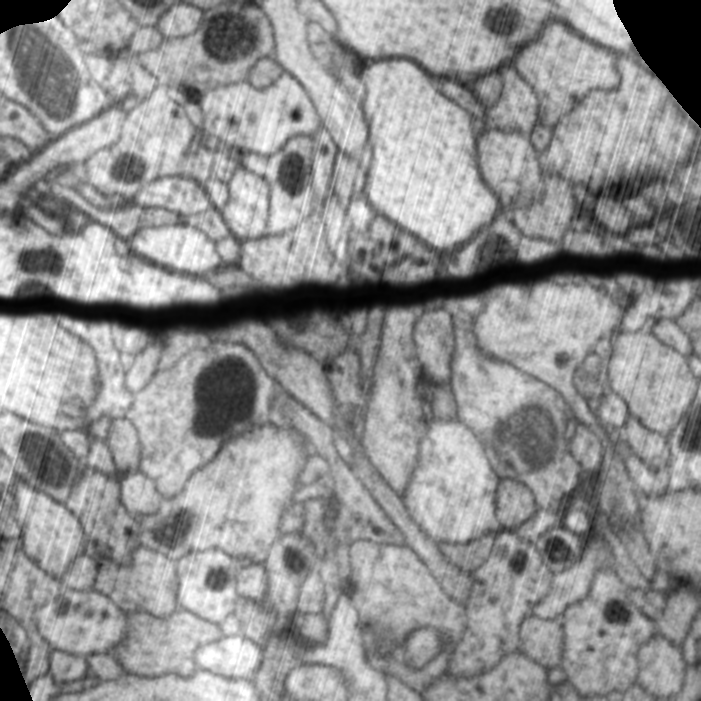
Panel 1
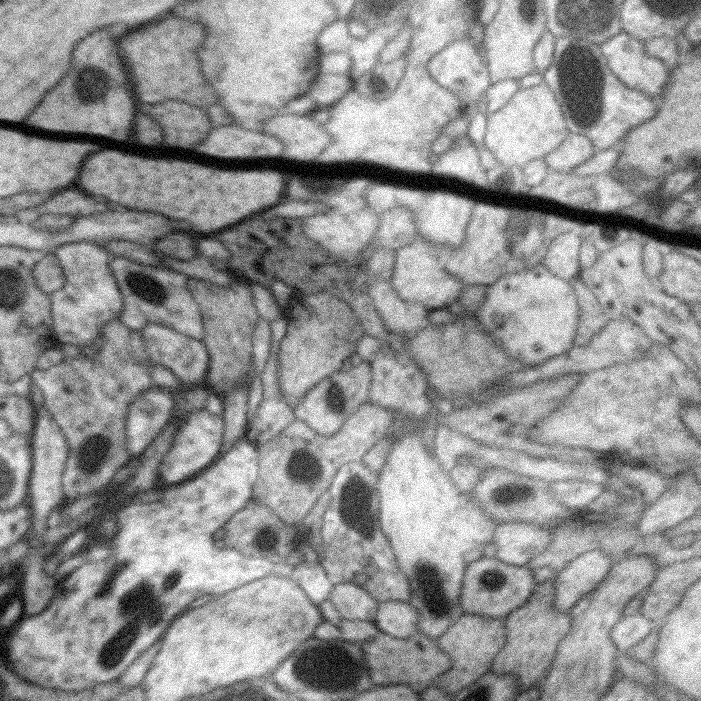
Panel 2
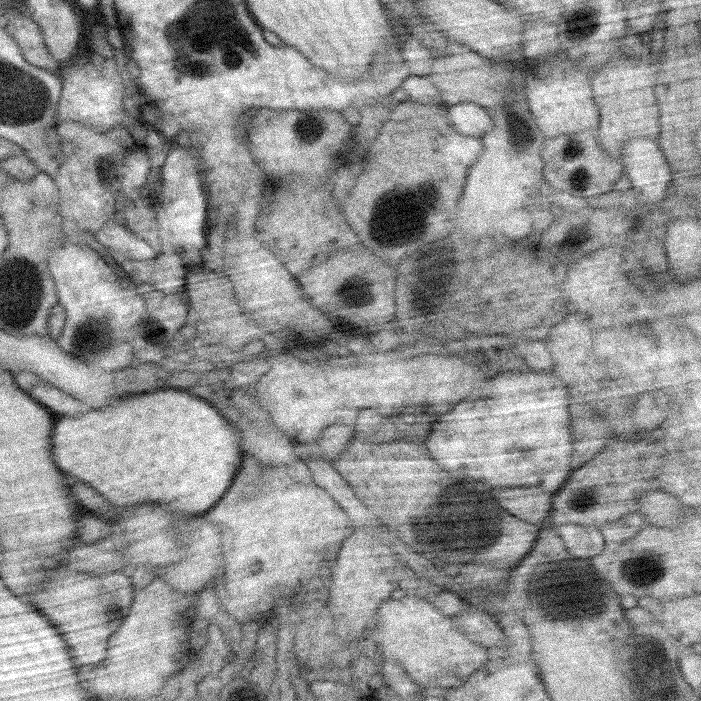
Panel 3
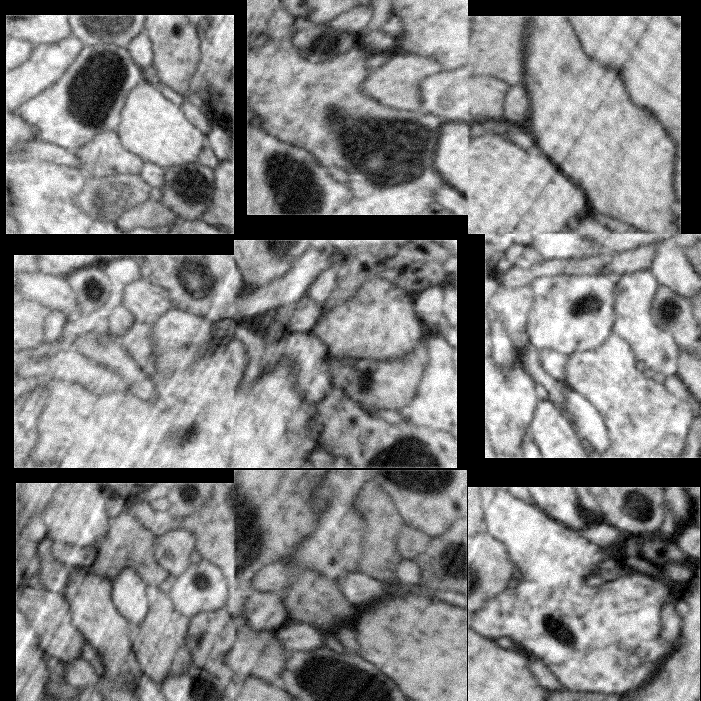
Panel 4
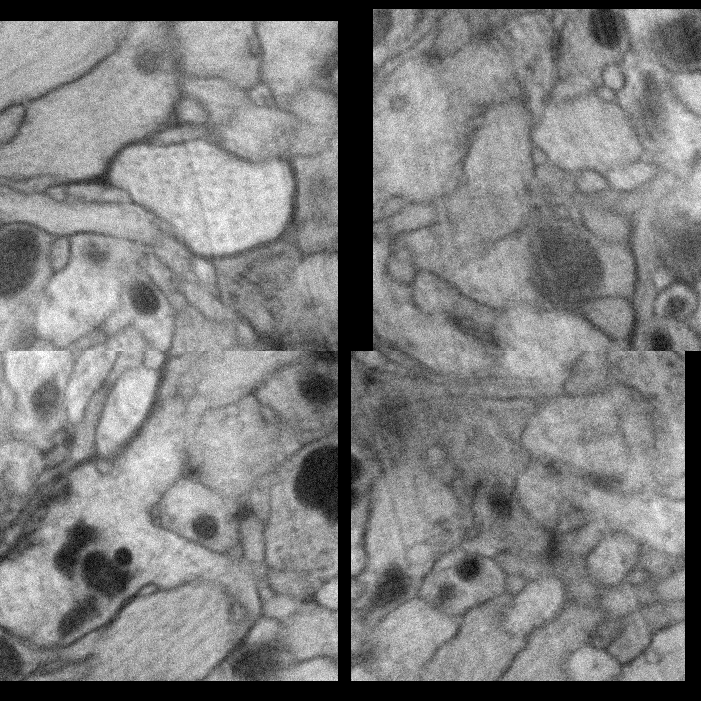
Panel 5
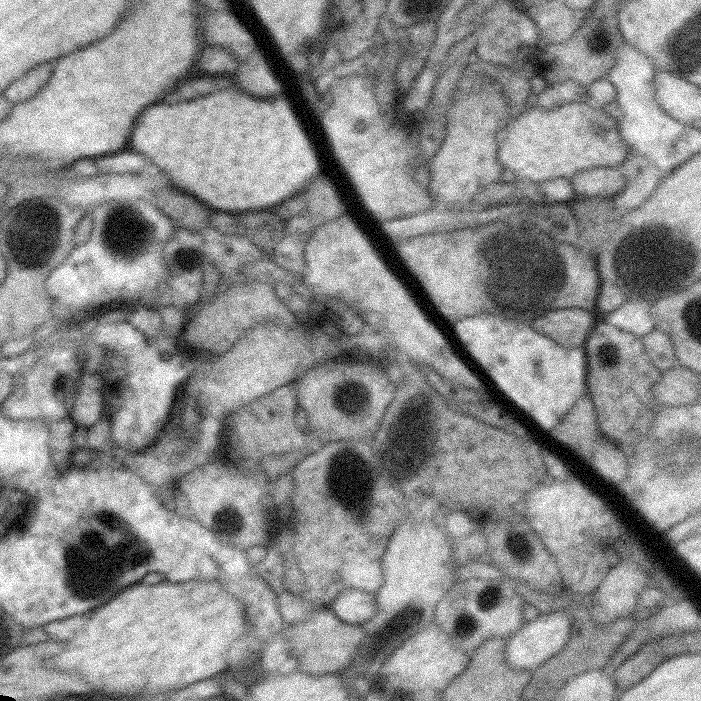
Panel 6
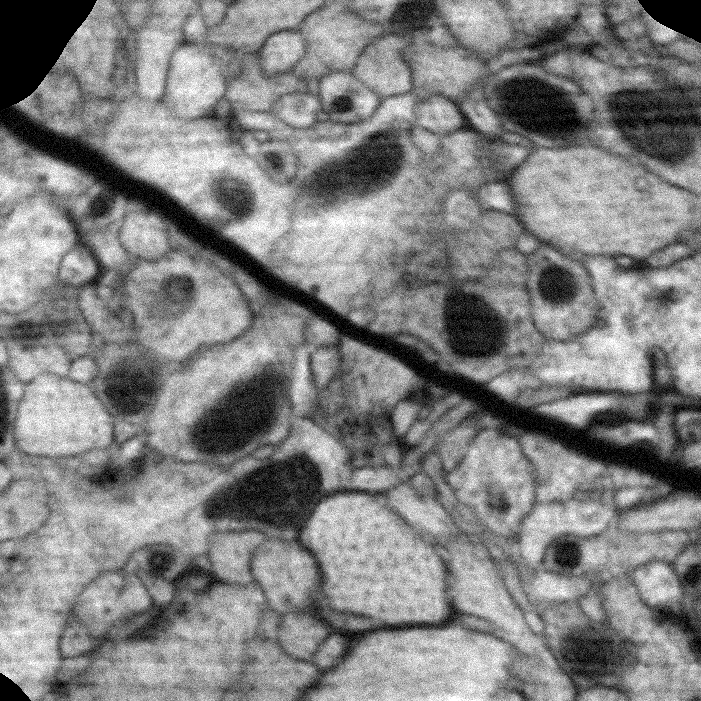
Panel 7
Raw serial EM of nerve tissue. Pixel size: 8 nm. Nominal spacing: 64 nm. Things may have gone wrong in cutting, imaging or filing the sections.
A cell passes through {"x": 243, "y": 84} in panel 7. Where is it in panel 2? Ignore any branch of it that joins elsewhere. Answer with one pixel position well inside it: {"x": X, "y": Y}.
{"x": 610, "y": 529}

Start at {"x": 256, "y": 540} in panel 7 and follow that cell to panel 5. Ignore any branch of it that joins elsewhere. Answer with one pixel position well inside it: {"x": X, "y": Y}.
{"x": 319, "y": 121}

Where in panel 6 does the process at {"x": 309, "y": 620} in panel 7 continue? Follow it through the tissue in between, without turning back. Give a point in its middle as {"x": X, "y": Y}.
{"x": 238, "y": 36}

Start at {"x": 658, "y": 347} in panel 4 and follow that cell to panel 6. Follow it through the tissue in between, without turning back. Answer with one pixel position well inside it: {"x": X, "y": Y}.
{"x": 119, "y": 268}

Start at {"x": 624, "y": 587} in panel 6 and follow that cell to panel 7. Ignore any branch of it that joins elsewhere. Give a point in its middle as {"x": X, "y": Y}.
{"x": 195, "y": 83}

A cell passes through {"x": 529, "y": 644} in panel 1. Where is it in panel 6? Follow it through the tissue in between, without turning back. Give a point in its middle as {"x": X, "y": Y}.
{"x": 675, "y": 386}

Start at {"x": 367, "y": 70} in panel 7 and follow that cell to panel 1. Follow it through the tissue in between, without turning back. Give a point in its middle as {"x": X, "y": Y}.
{"x": 148, "y": 583}

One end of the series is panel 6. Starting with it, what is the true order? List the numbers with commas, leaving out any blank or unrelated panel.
6, 3, 5, 1, 2, 4, 7

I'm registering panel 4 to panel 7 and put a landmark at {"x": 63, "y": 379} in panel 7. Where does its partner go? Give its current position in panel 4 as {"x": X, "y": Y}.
{"x": 141, "y": 157}

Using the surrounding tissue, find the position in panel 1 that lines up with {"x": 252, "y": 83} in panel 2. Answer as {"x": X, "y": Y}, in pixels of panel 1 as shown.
{"x": 586, "y": 152}

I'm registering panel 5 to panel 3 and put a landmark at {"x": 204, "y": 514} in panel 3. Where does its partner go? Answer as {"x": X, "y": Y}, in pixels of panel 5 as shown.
{"x": 288, "y": 158}

